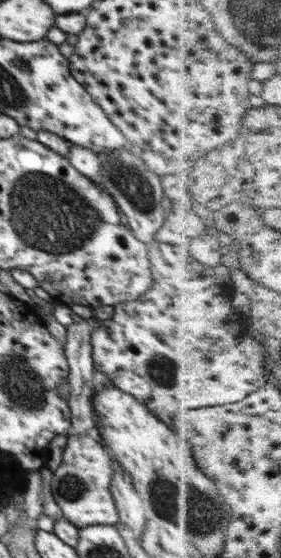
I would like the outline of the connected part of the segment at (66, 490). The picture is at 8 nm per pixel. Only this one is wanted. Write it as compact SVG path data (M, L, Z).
M93 433L67 435L62 461L52 472L50 483L55 502L71 524L81 530L89 526L113 526L120 521L110 489L113 472L115 469L109 459L109 450L97 441Z

